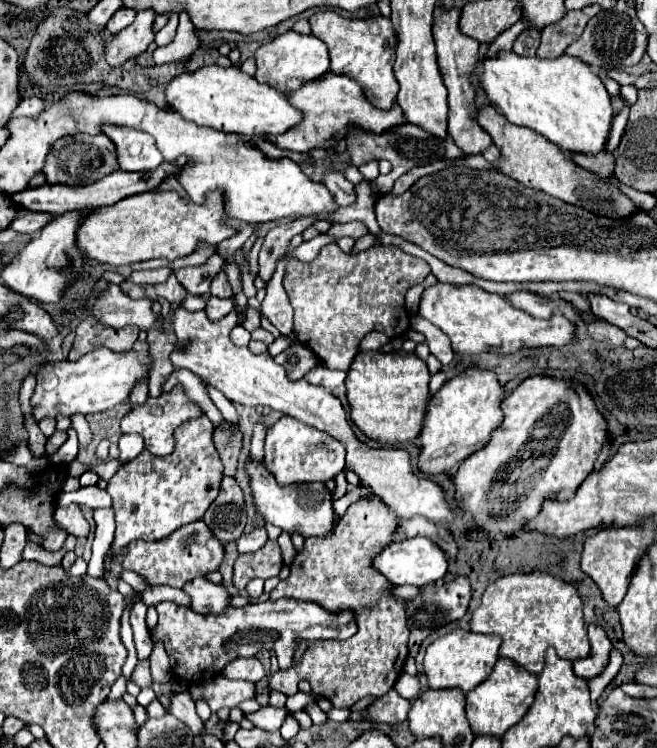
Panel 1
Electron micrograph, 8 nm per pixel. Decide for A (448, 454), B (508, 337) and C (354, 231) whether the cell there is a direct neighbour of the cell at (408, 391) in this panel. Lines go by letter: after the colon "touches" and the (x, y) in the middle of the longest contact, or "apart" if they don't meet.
A: touches (424, 417)
B: apart
C: apart

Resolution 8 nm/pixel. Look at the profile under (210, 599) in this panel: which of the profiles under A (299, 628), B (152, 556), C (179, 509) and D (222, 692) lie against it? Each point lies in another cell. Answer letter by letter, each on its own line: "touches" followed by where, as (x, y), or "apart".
A: touches (208, 614)
B: touches (193, 579)
C: apart
D: apart

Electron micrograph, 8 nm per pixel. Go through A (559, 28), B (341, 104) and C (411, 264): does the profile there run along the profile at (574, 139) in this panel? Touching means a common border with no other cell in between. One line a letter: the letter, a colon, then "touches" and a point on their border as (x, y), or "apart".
A: touches (550, 58)
B: apart
C: apart

